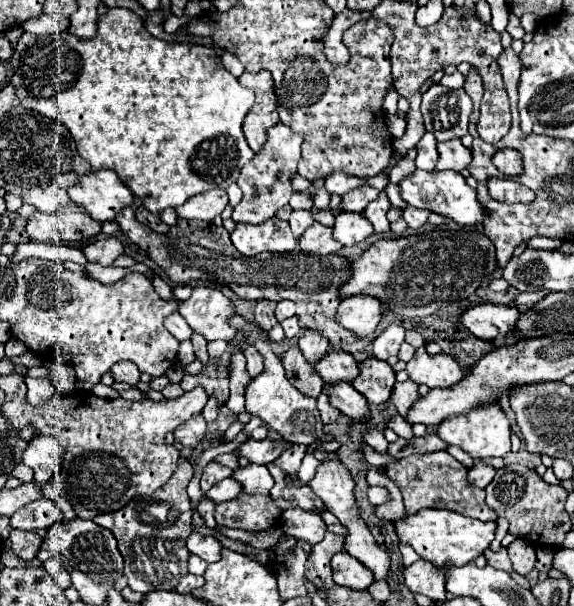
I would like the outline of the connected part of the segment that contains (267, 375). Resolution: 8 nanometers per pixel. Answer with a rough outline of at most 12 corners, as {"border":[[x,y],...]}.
{"border":[[242,315],[234,329],[264,357],[246,387],[246,411],[286,441],[322,437],[316,399],[286,377],[268,337]]}

